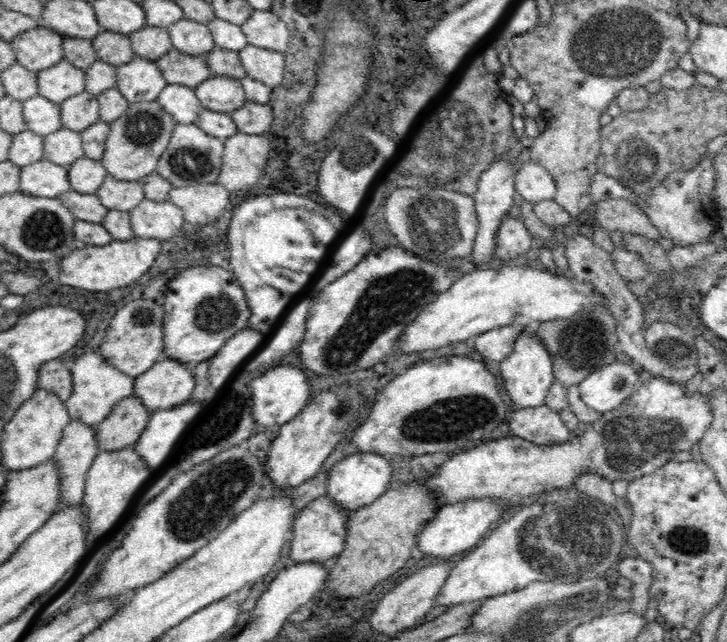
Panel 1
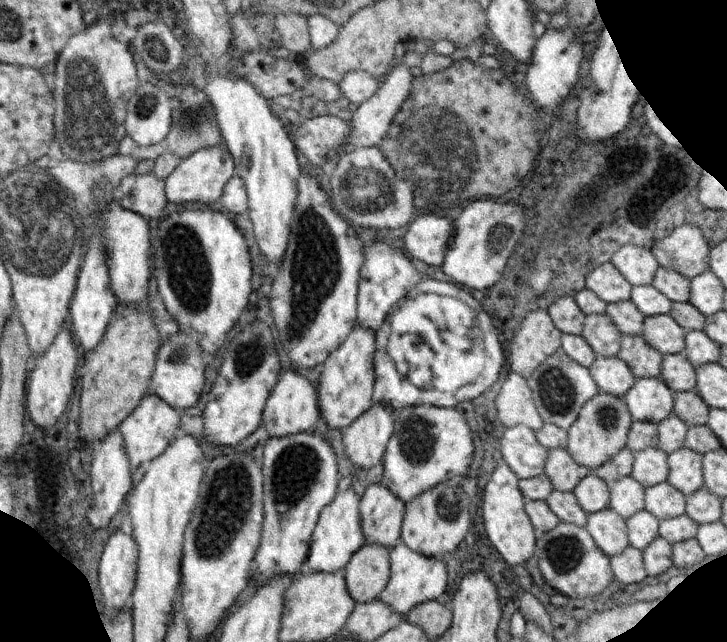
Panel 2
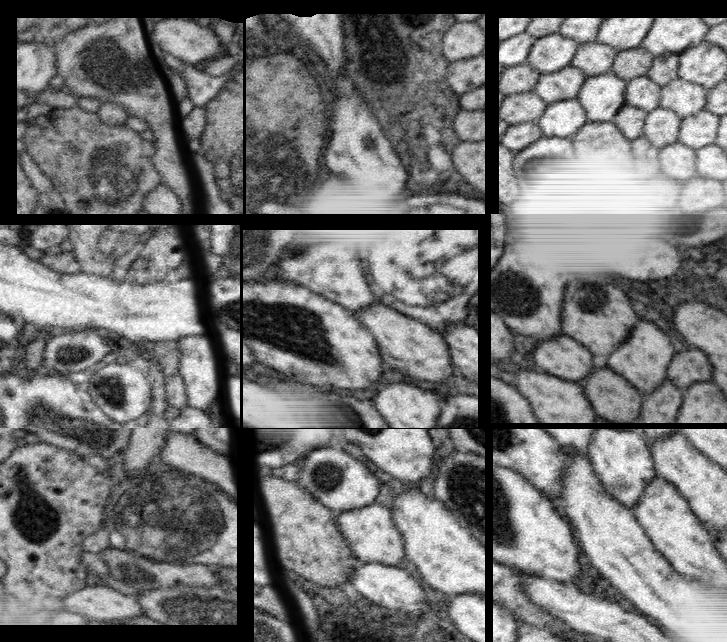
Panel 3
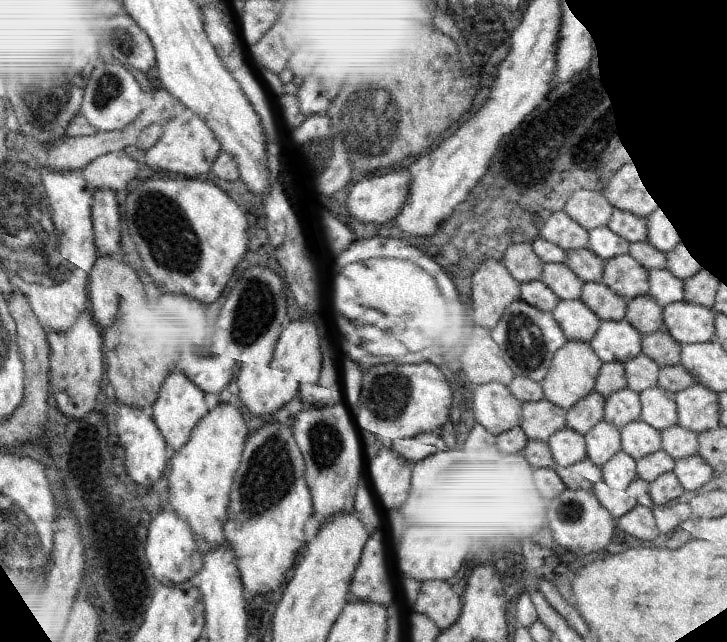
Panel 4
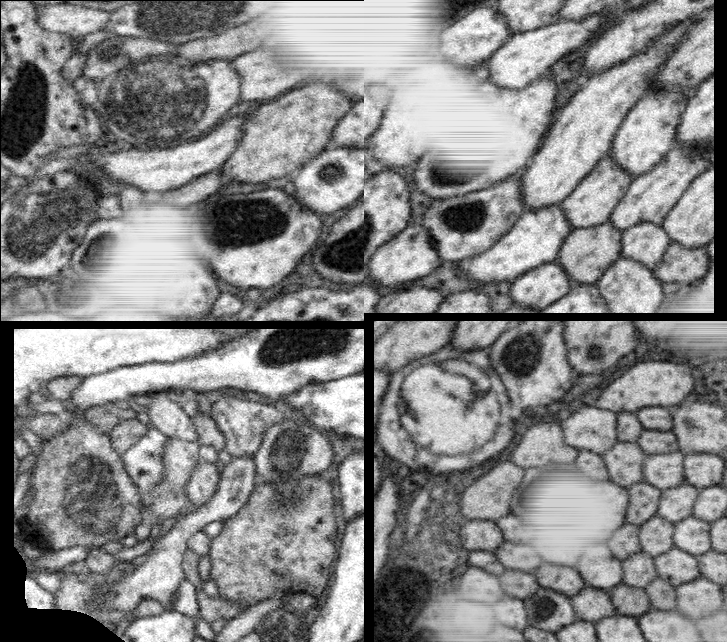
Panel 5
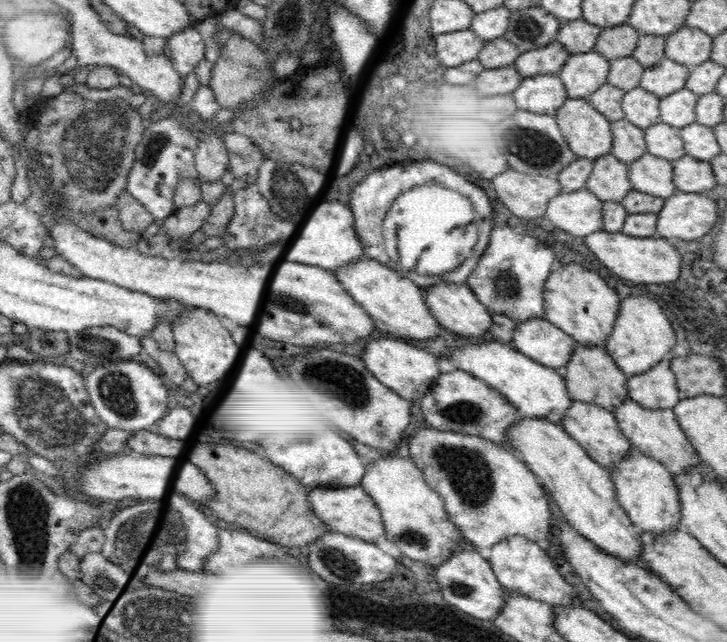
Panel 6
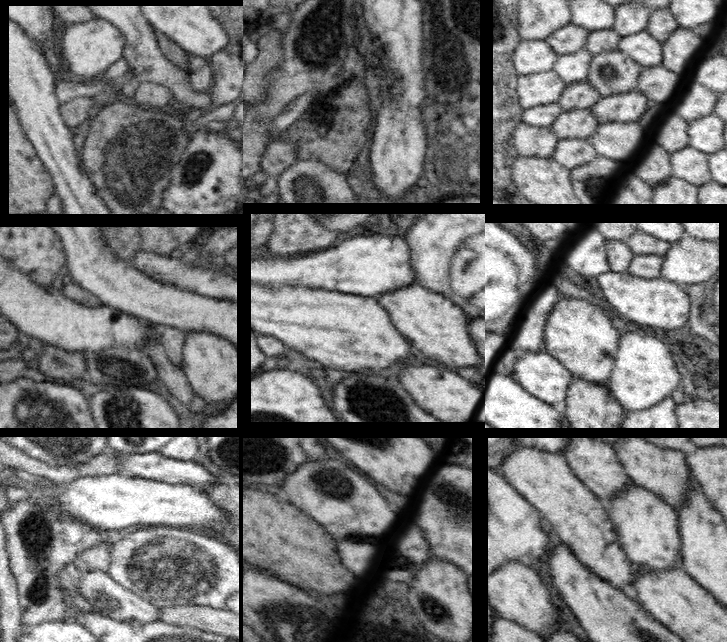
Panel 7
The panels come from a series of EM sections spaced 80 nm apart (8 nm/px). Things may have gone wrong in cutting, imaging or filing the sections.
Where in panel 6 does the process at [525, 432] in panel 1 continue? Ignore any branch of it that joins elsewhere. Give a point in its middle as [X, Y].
[180, 424]

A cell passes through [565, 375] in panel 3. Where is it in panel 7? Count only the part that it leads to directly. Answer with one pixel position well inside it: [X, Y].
[539, 374]

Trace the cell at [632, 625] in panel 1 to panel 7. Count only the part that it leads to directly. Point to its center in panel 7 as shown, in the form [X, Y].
[52, 638]

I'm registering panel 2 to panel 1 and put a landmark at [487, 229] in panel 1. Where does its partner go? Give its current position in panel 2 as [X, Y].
[333, 149]

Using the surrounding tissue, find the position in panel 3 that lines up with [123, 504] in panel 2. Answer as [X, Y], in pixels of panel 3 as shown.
[434, 596]

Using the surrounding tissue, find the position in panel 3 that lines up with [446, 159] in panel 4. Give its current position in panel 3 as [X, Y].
[341, 126]

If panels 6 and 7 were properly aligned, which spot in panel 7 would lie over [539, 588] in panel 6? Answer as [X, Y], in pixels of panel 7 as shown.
[538, 626]

